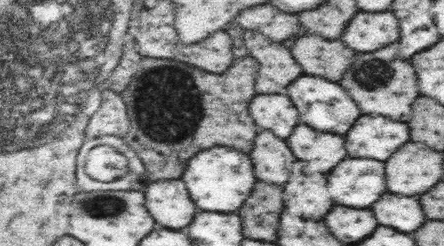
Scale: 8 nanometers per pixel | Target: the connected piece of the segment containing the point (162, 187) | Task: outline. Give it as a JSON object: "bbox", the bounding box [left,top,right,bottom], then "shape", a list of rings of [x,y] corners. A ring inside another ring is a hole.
{"bbox":[144,180,197,229],"shape":[[[159,180],[148,182],[144,188],[145,205],[157,223],[169,229],[183,229],[197,213],[183,181]]]}

